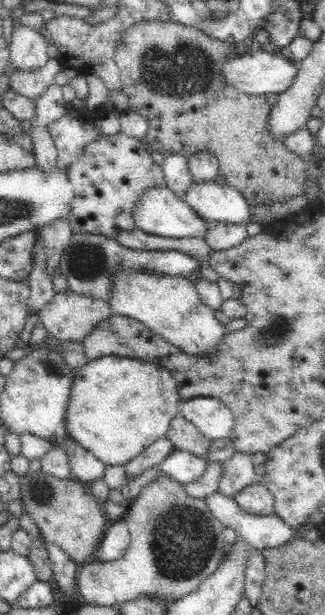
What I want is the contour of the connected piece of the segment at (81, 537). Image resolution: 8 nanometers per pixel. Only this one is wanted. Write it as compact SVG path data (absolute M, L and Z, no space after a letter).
M38 470L22 476L20 489L23 511L32 516L45 539L57 545L79 565L93 559L105 532L106 515L87 486L72 478L57 479Z

